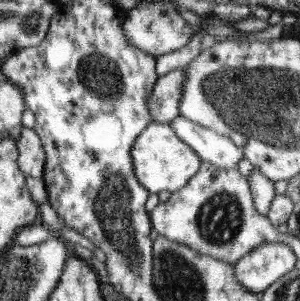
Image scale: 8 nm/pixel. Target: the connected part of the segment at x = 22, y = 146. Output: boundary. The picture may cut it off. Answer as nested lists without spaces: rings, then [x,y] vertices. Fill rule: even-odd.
[[[22,128],[22,134],[16,144],[17,164],[26,176],[42,178],[45,166],[45,151],[38,134],[30,128]]]

